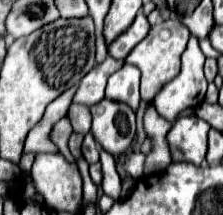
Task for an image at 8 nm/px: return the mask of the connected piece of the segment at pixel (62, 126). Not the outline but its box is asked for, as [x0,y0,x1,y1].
[50,116,75,162]

